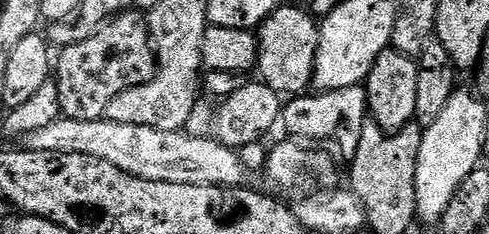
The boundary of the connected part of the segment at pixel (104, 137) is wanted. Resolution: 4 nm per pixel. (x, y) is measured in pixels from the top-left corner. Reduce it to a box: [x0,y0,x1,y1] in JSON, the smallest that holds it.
[24,116,248,186]

